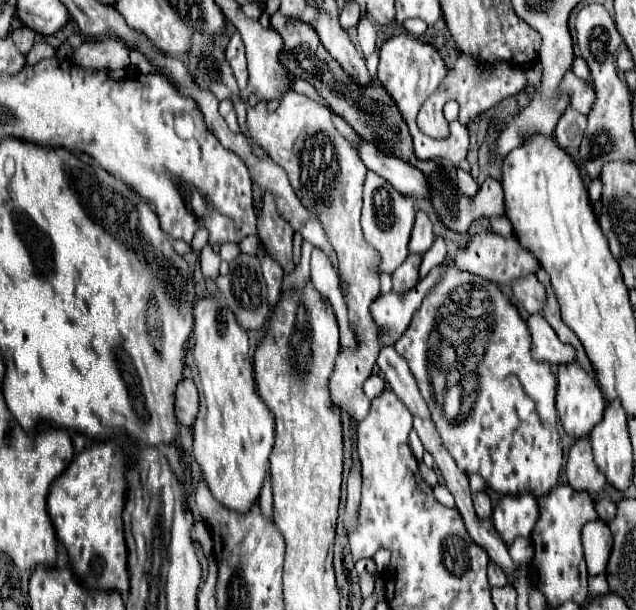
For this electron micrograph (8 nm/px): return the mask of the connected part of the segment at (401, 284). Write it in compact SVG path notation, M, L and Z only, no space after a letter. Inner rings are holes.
M417 254L407 256L407 260L391 274L393 292L403 294L403 292L411 290L419 282L419 264L421 264L421 256L417 256Z

